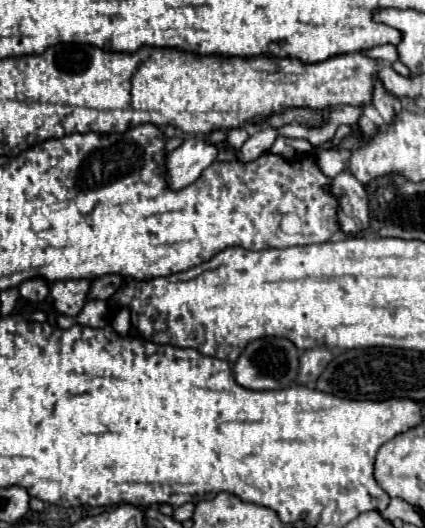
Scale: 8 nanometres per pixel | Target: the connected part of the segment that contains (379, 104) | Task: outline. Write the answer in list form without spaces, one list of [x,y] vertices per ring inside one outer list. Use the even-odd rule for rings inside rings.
[[[375,82],[375,90],[373,90],[373,106],[379,110],[379,114],[381,114],[381,118],[385,120],[385,124],[393,124],[393,120],[397,118],[397,114],[403,112],[401,100],[393,98],[391,94],[387,94],[379,82]]]

